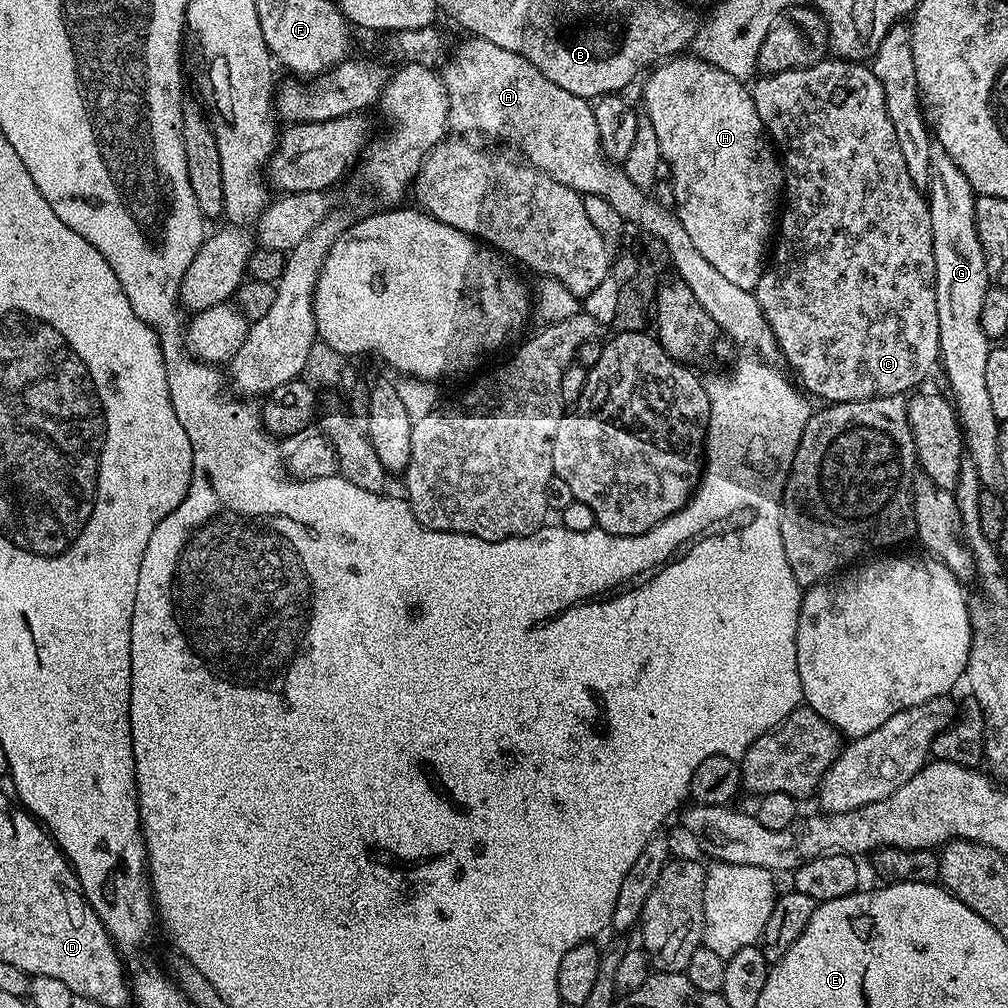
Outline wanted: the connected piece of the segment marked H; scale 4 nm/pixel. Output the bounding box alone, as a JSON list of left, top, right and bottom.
[643,54,785,292]

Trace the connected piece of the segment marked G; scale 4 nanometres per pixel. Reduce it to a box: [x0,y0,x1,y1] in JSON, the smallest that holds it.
[926,147,1001,490]

